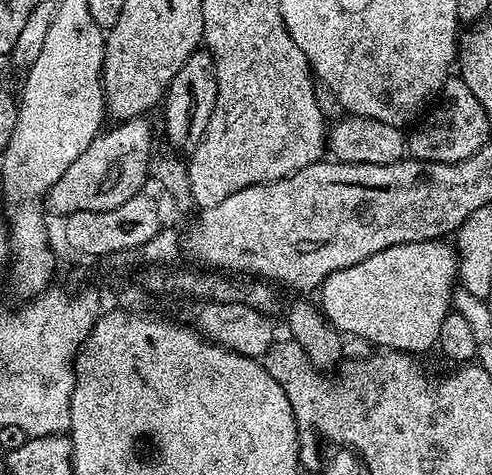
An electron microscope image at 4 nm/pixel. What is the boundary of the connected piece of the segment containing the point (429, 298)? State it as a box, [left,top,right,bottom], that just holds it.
[321,240,459,352]

